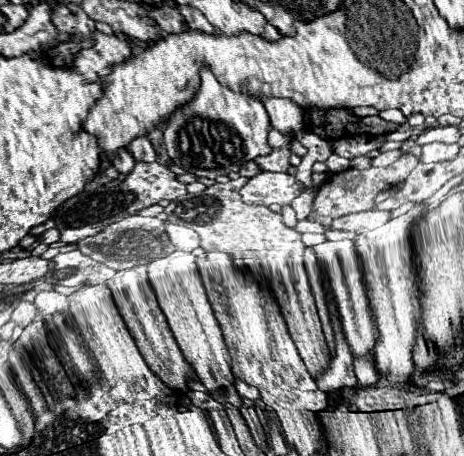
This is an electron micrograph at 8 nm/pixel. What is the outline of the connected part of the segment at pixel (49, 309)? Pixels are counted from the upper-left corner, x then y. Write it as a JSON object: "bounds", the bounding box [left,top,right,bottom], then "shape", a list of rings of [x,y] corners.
{"bounds":[35,291,67,317],"shape":[[[41,291],[35,297],[35,307],[37,307],[41,317],[49,317],[55,311],[67,313],[67,297],[59,291]]]}

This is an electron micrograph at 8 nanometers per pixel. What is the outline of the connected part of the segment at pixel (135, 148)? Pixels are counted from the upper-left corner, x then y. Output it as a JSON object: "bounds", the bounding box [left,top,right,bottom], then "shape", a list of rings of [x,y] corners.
{"bounds":[129,137,155,163],"shape":[[[137,137],[129,143],[129,151],[135,157],[135,161],[145,161],[145,163],[153,163],[155,161],[155,149],[149,143],[147,137]]]}

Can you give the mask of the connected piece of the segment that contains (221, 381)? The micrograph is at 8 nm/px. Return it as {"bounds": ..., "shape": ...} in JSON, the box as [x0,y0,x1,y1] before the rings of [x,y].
{"bounds":[149,251,241,407],"shape":[[[173,251],[167,257],[153,259],[149,263],[149,281],[157,295],[157,301],[167,317],[167,323],[175,335],[175,341],[183,355],[187,357],[189,365],[195,369],[199,381],[209,389],[217,391],[219,403],[231,403],[235,407],[241,407],[241,399],[233,387],[233,373],[231,373],[231,359],[219,329],[219,323],[215,319],[215,313],[209,305],[203,281],[197,271],[195,255],[185,251]]]}

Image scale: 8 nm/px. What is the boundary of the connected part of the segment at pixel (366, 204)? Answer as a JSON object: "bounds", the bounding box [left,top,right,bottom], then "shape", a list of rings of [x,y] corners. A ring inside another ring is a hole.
{"bounds":[309,153,417,229],"shape":[[[405,153],[401,159],[397,159],[393,165],[389,167],[369,167],[369,169],[345,169],[341,173],[333,173],[319,189],[313,201],[313,211],[309,213],[309,221],[317,221],[321,223],[325,229],[331,227],[333,219],[349,215],[349,213],[359,213],[359,211],[367,211],[375,207],[375,195],[379,191],[385,191],[397,183],[401,183],[403,179],[407,179],[407,175],[411,173],[411,169],[417,165],[417,157],[411,153]]]}

